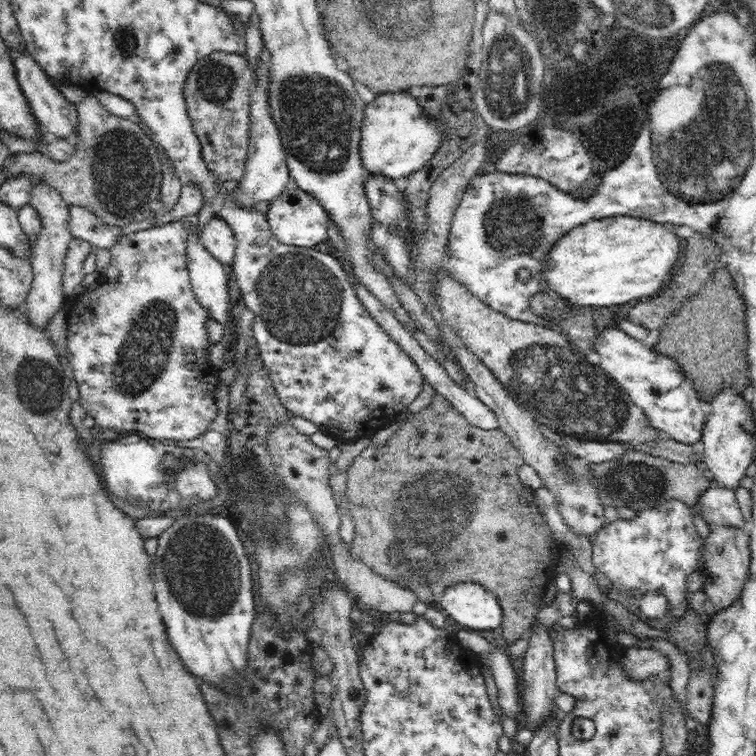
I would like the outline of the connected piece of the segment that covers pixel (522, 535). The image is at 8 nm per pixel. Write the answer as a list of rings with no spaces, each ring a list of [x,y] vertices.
[[[441,394],[434,395],[432,402],[420,412],[409,416],[408,421],[402,424],[400,430],[389,438],[390,444],[377,452],[374,446],[368,446],[360,456],[354,458],[348,467],[348,481],[346,484],[346,498],[351,509],[351,518],[355,523],[355,533],[349,549],[353,555],[371,568],[376,574],[386,577],[392,582],[412,590],[420,601],[438,606],[442,596],[449,587],[456,586],[464,581],[478,582],[493,592],[501,603],[502,620],[501,629],[508,647],[520,638],[529,638],[537,612],[544,605],[545,586],[554,576],[554,560],[552,560],[552,542],[554,540],[546,519],[540,512],[529,512],[533,506],[530,496],[533,490],[523,487],[519,481],[519,469],[525,464],[523,457],[516,451],[510,436],[500,427],[494,430],[482,430],[470,423],[461,415],[452,403]]]

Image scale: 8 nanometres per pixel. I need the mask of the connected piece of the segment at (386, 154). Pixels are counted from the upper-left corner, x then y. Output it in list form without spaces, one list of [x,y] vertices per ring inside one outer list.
[[[408,92],[380,94],[374,102],[365,106],[359,156],[369,176],[396,180],[420,170],[433,157],[441,139],[438,124],[423,113],[416,98]]]

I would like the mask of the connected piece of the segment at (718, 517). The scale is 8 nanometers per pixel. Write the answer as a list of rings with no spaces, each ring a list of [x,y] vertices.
[[[712,484],[699,498],[701,516],[714,531],[717,527],[738,527],[742,529],[745,521],[734,494],[735,490],[723,489]]]

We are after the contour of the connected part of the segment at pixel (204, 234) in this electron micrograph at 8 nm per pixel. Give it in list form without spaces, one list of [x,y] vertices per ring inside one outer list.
[[[214,216],[204,225],[199,238],[203,248],[223,264],[227,272],[231,273],[234,256],[236,256],[236,245],[230,225],[223,218]]]

